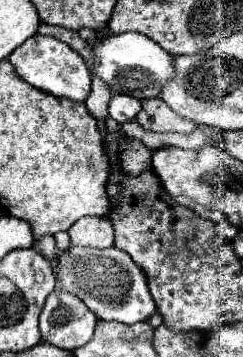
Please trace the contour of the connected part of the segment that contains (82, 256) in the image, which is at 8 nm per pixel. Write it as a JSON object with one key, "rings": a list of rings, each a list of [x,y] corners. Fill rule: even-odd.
{"rings":[[[115,246],[99,250],[92,247],[75,247],[58,257],[61,286],[79,296],[89,310],[101,320],[117,320],[123,324],[135,324],[153,316],[155,302],[147,288],[145,272],[131,260],[131,256]]]}

